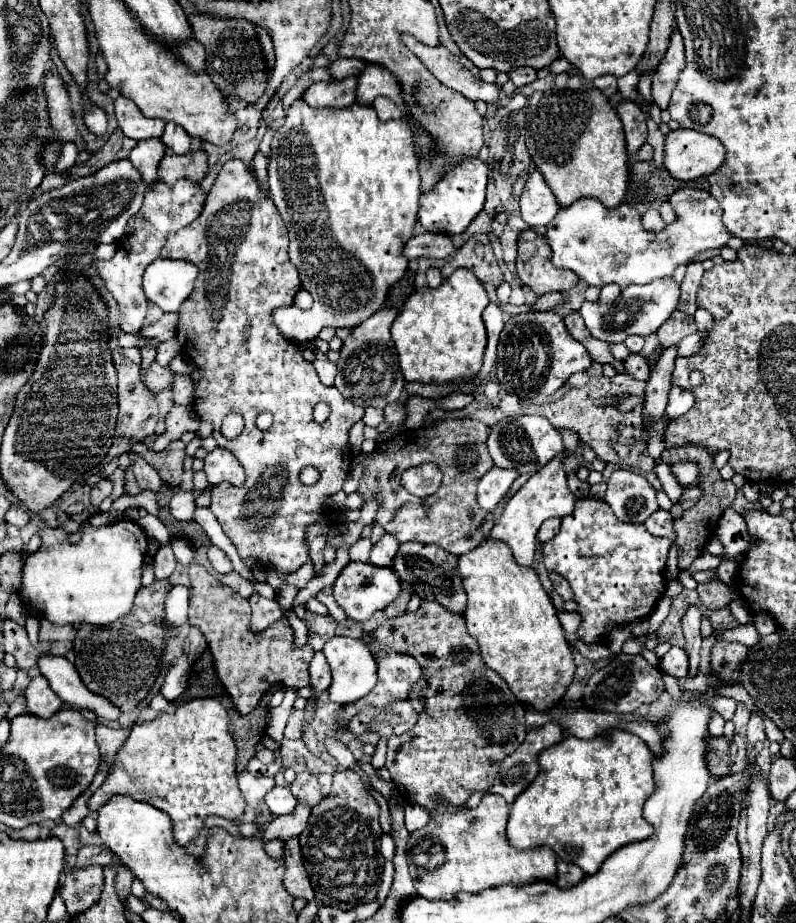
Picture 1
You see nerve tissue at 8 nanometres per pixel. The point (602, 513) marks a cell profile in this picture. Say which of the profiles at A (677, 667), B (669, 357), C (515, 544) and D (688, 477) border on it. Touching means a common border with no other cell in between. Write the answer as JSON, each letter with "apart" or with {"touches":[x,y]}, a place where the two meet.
{"A":"apart","B":"apart","C":{"touches":[571,511]},"D":"apart"}

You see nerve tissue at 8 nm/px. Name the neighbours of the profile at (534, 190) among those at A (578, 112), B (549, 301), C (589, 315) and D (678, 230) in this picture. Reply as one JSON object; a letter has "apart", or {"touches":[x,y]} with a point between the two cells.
{"A":{"touches":[548,185]},"B":"apart","C":"apart","D":{"touches":[553,217]}}

